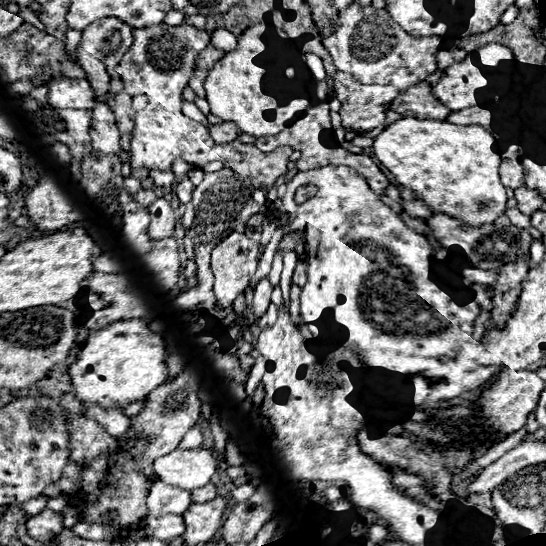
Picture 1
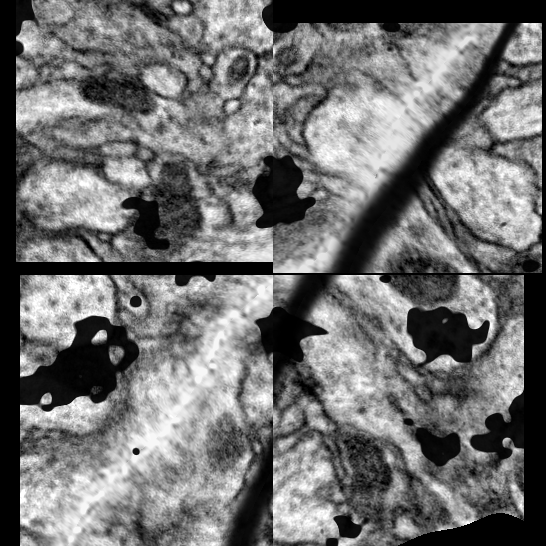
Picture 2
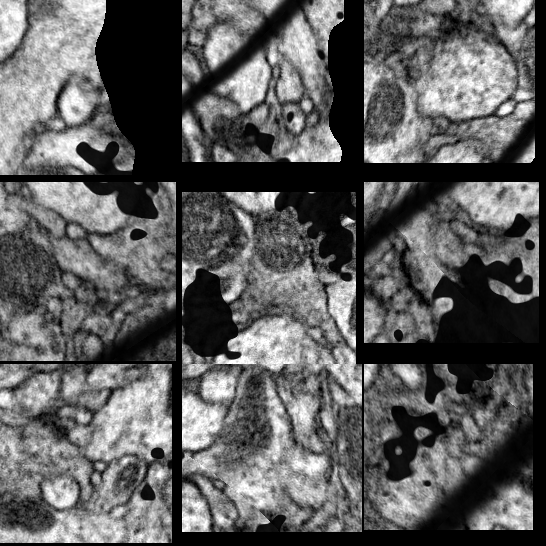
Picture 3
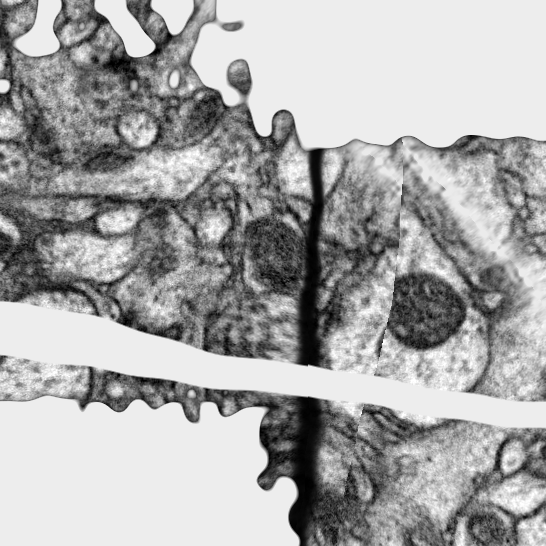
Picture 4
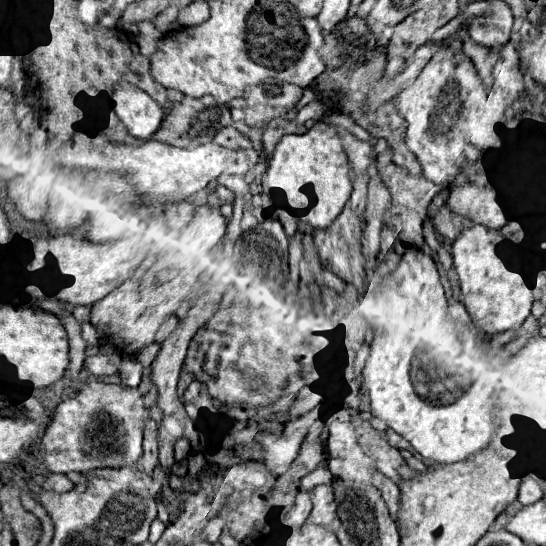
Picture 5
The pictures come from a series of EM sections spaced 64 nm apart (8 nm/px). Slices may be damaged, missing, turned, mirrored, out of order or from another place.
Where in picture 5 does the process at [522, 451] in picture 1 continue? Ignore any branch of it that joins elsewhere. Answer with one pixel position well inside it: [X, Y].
[541, 523]

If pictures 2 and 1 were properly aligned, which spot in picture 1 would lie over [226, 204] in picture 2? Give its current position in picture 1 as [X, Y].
[146, 208]

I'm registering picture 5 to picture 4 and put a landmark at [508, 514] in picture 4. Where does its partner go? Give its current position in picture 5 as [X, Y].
[524, 542]

